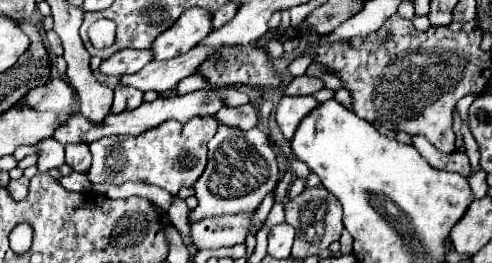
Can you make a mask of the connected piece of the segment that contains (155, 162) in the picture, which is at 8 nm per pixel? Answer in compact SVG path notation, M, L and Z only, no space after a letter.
M211 115L193 117L187 123L165 121L139 135L113 135L89 145L93 163L87 173L91 183L121 185L125 181L143 181L177 195L181 187L191 187L207 165L207 143L217 131L217 119Z

